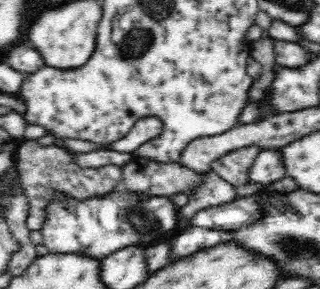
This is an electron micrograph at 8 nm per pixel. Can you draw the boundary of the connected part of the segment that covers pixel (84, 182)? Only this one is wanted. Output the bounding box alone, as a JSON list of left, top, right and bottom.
[16,139,123,231]

